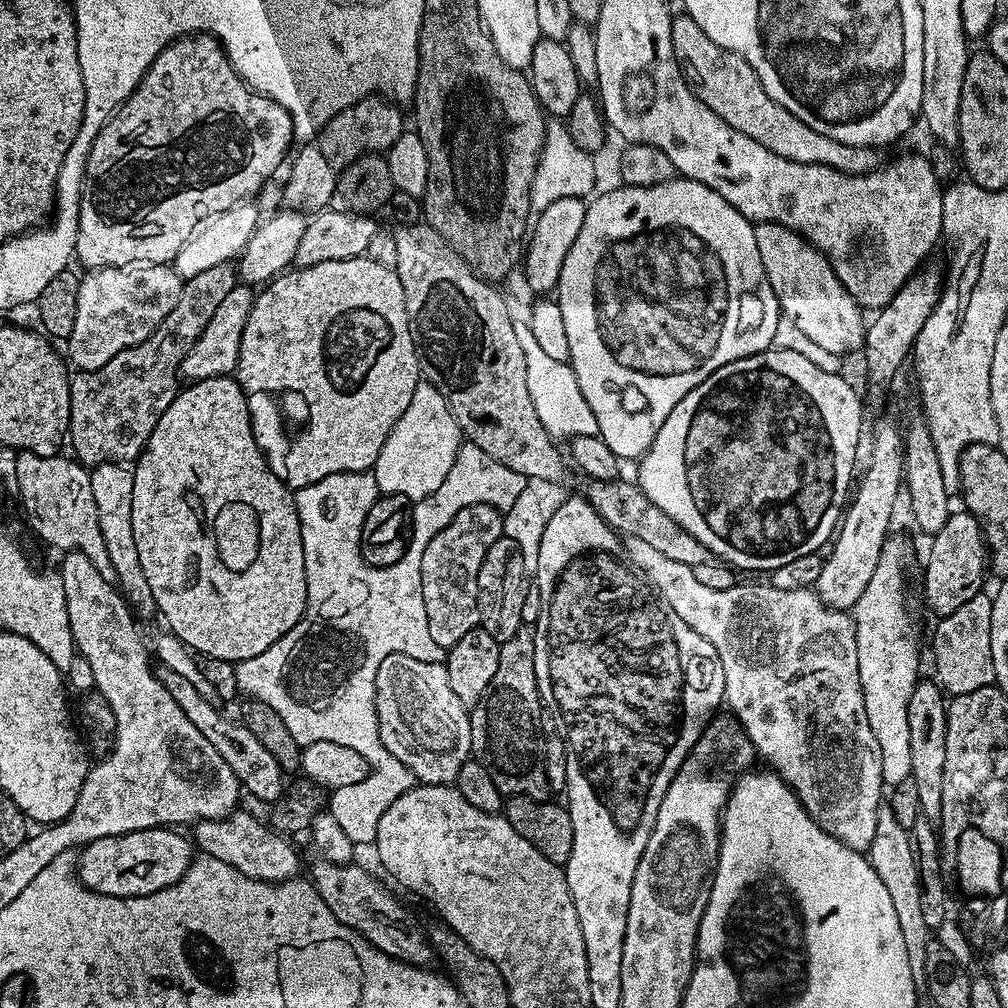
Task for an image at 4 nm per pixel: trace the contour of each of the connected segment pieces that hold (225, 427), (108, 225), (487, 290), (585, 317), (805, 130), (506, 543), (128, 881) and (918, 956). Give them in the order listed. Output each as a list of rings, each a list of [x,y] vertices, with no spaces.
[[[231,375],[206,378],[189,383],[177,391],[174,402],[166,406],[158,426],[144,444],[144,451],[135,461],[134,502],[130,506],[130,522],[134,522],[134,546],[138,546],[138,559],[142,562],[142,574],[150,582],[150,594],[156,603],[155,611],[164,615],[167,631],[182,641],[193,653],[210,658],[222,658],[239,662],[262,654],[278,638],[282,638],[304,617],[306,606],[306,562],[302,554],[302,530],[298,522],[296,497],[293,489],[272,473],[272,467],[258,446],[252,432],[252,416],[248,413],[248,400],[240,389],[240,383]]]
[[[193,34],[173,40],[160,51],[158,58],[154,58],[154,62],[148,67],[148,73],[141,78],[139,86],[108,117],[102,130],[94,138],[82,178],[78,234],[74,237],[76,256],[80,259],[81,269],[91,270],[109,266],[127,268],[142,264],[167,264],[175,261],[178,250],[182,250],[182,246],[195,234],[201,224],[211,220],[219,212],[230,210],[230,206],[252,198],[252,195],[275,174],[276,167],[283,162],[284,155],[288,152],[288,143],[293,143],[293,140],[290,114],[285,108],[278,106],[278,102],[252,91],[241,80],[234,70],[234,66],[224,55],[224,49],[220,47],[220,41],[216,37]]]
[[[427,222],[419,223],[404,224],[401,228],[397,227],[394,231],[394,243],[395,248],[398,250],[398,262],[395,269],[398,278],[402,282],[402,290],[406,294],[408,325],[412,331],[412,340],[416,343],[416,354],[420,358],[420,370],[423,379],[435,386],[438,394],[442,394],[442,398],[446,398],[446,402],[452,408],[452,413],[458,422],[461,433],[467,437],[471,444],[486,450],[486,454],[490,454],[490,458],[498,458],[498,462],[502,462],[502,466],[510,466],[510,470],[528,477],[529,481],[532,482],[536,482],[536,480],[562,479],[564,476],[565,457],[562,455],[562,452],[562,457],[560,457],[560,452],[556,449],[558,447],[557,441],[544,429],[542,422],[538,422],[538,412],[534,410],[534,402],[530,402],[530,390],[526,390],[525,355],[522,354],[517,335],[514,334],[514,326],[509,314],[506,312],[501,293],[489,281],[477,276],[469,264],[448,245],[446,238],[442,238],[442,234],[438,234],[438,230],[434,230]]]
[[[687,178],[662,182],[653,188],[619,187],[602,193],[596,201],[587,205],[582,228],[562,262],[561,276],[554,289],[554,299],[562,310],[566,339],[570,342],[568,363],[572,365],[578,378],[582,398],[586,398],[586,406],[594,410],[598,435],[621,461],[636,462],[647,457],[656,443],[658,430],[662,430],[662,422],[670,418],[670,410],[674,410],[674,406],[678,406],[678,402],[682,402],[682,398],[686,398],[686,394],[690,394],[694,386],[710,378],[714,370],[726,366],[732,360],[753,356],[773,347],[772,340],[782,313],[778,298],[767,280],[766,270],[763,269],[761,255],[758,254],[753,221],[746,219],[734,206],[730,206],[726,198],[710,190],[710,186]]]
[[[686,14],[673,15],[670,26],[670,42],[674,46],[674,58],[680,64],[680,72],[688,87],[722,122],[726,122],[734,130],[746,134],[746,138],[754,138],[766,150],[786,158],[790,162],[830,166],[847,176],[861,176],[874,172],[881,167],[880,152],[866,146],[850,146],[846,142],[838,142],[838,138],[826,138],[826,134],[818,134],[802,118],[794,118],[786,106],[778,106],[770,94],[762,86],[758,74],[738,54],[718,46],[714,38],[708,37]]]
[[[501,536],[498,542],[494,542],[494,546],[490,546],[490,550],[486,550],[482,570],[478,570],[479,627],[501,642],[514,638],[514,634],[523,625],[522,602],[526,599],[529,583],[530,576],[523,566],[522,550],[518,548],[518,543]]]
[[[167,827],[147,828],[142,831],[128,831],[124,835],[110,835],[92,840],[79,851],[80,858],[76,860],[77,879],[88,889],[106,894],[108,897],[142,897],[156,893],[168,885],[174,885],[184,877],[194,859],[194,846],[191,839],[178,832],[181,831]]]
[[[881,807],[878,814],[878,827],[874,829],[874,842],[866,850],[872,861],[878,878],[886,886],[890,898],[894,901],[894,911],[898,914],[898,927],[906,941],[906,954],[910,958],[910,970],[917,982],[924,980],[926,974],[926,946],[930,939],[930,929],[926,926],[921,913],[921,895],[918,892],[918,871],[915,870],[913,855],[910,852],[909,829],[899,824],[894,818],[891,807]]]

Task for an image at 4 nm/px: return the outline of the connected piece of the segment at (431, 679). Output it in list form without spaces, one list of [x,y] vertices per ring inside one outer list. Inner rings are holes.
[[[401,652],[382,658],[382,666],[378,666],[376,675],[376,713],[378,730],[386,750],[398,758],[402,766],[409,768],[419,783],[452,784],[462,764],[472,756],[472,717],[458,694],[454,694],[450,674],[443,663],[418,662],[418,658],[410,658]]]

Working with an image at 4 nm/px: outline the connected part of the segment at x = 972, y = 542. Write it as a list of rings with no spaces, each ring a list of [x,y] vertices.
[[[966,510],[959,511],[953,511],[946,524],[942,526],[942,530],[938,530],[936,535],[931,537],[932,545],[928,548],[928,561],[924,564],[924,600],[936,618],[952,614],[958,607],[970,601],[970,598],[980,594],[984,588],[984,571],[987,573],[990,568],[980,525]]]

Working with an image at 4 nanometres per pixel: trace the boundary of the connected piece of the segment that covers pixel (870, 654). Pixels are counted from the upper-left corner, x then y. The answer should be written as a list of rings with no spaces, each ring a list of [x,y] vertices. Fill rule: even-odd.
[[[889,535],[882,546],[882,558],[878,558],[874,578],[870,578],[870,586],[866,586],[862,598],[858,598],[850,612],[856,623],[858,674],[866,702],[866,718],[870,718],[870,730],[874,730],[874,738],[878,738],[878,750],[882,750],[882,778],[888,786],[912,775],[907,707],[918,683],[916,671],[920,668],[920,656],[916,653],[908,600],[904,597],[904,575],[911,560],[912,548],[907,538]]]

